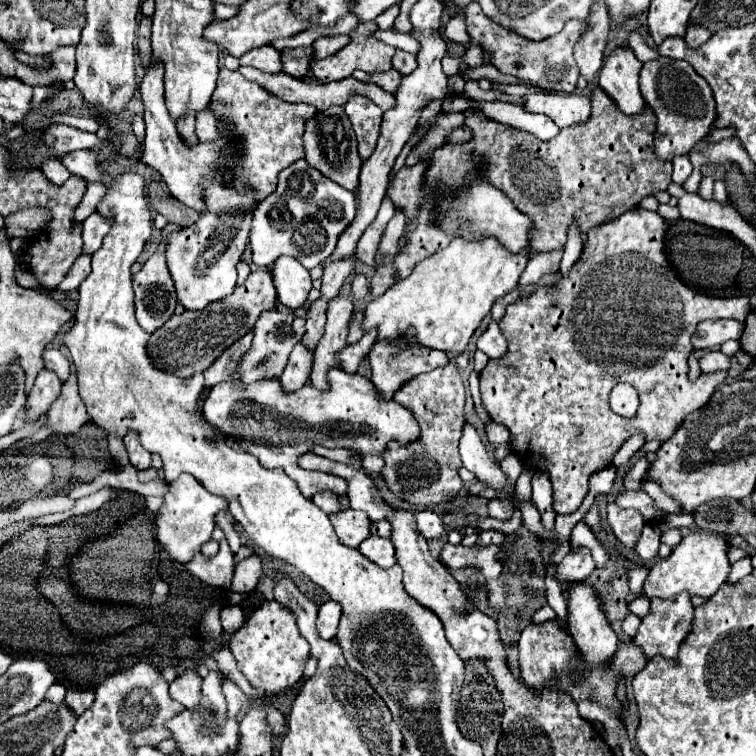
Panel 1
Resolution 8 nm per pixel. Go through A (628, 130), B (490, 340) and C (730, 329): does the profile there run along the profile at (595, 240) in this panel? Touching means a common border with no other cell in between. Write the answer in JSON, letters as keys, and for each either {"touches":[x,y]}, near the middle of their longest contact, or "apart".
{"A":{"touches":[606,223]},"B":{"touches":[505,339]},"C":{"touches":[712,319]}}

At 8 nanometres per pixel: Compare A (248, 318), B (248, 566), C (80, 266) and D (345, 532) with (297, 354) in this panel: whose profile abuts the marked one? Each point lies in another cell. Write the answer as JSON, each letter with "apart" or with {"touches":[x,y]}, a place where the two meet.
{"A":"apart","B":"apart","C":"apart","D":"apart"}

